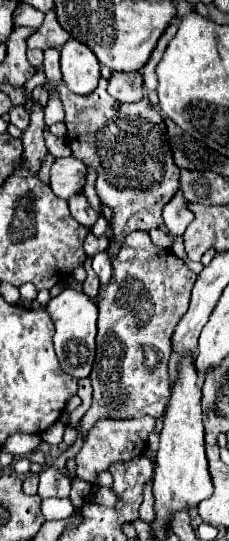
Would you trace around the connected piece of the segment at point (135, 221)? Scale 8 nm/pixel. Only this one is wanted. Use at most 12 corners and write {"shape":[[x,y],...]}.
{"shape":[[106,79],[60,95],[72,155],[112,209],[106,255],[180,189],[166,123]]}

